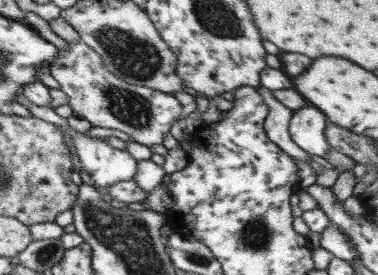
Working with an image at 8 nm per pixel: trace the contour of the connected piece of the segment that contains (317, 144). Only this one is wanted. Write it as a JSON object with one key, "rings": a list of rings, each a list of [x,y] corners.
{"rings":[[[306,105],[292,112],[287,131],[291,141],[304,152],[324,157],[324,154],[330,150],[324,140],[324,127],[326,127],[324,115],[316,107]]]}

